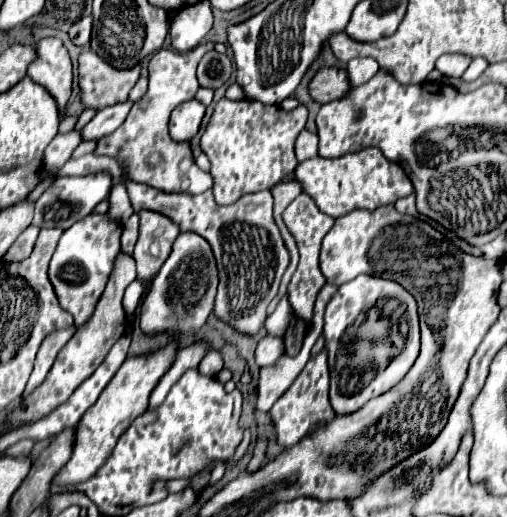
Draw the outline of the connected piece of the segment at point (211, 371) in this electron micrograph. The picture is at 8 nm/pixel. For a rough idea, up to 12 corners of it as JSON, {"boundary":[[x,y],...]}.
{"boundary":[[212,352],[200,362],[198,372],[216,376],[222,370],[220,352]]}

